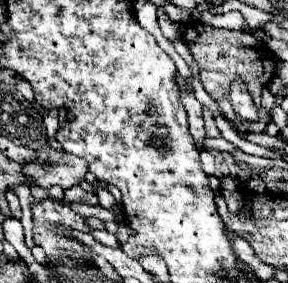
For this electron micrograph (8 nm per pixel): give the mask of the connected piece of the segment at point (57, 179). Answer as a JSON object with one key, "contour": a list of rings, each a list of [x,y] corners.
{"contour":[[[47,145],[37,151],[37,163],[25,165],[23,171],[31,175],[39,187],[47,189],[51,185],[59,185],[69,189],[83,181],[87,167],[83,159],[73,159],[73,155]]]}

